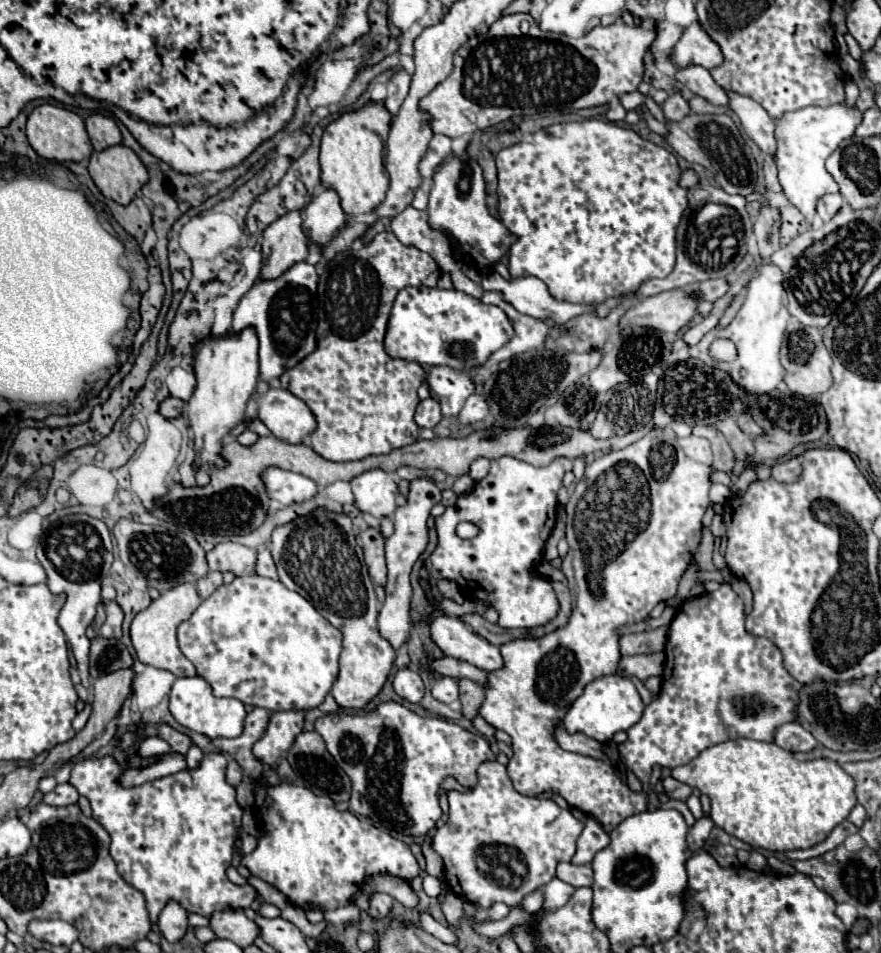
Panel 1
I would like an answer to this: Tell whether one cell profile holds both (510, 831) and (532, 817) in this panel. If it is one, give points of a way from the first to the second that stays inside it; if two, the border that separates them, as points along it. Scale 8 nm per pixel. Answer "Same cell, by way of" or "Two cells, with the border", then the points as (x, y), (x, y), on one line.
Same cell, by way of (527, 831)

